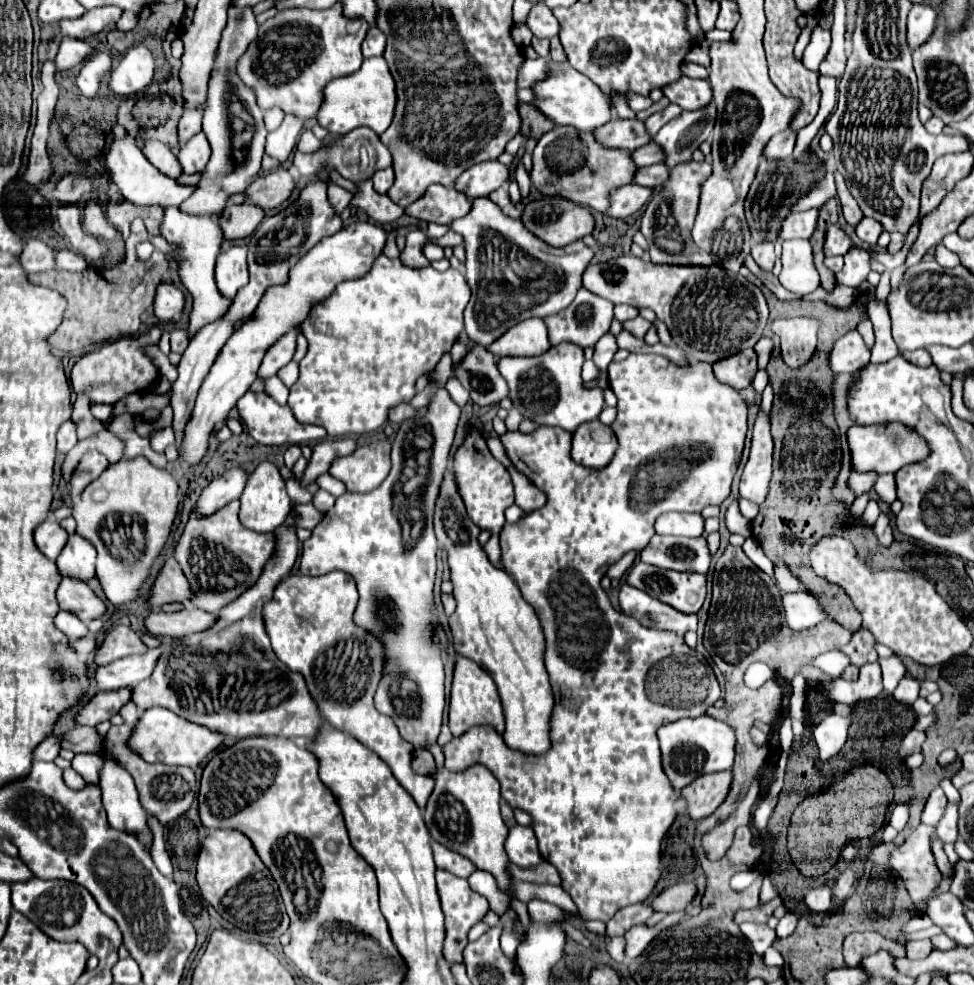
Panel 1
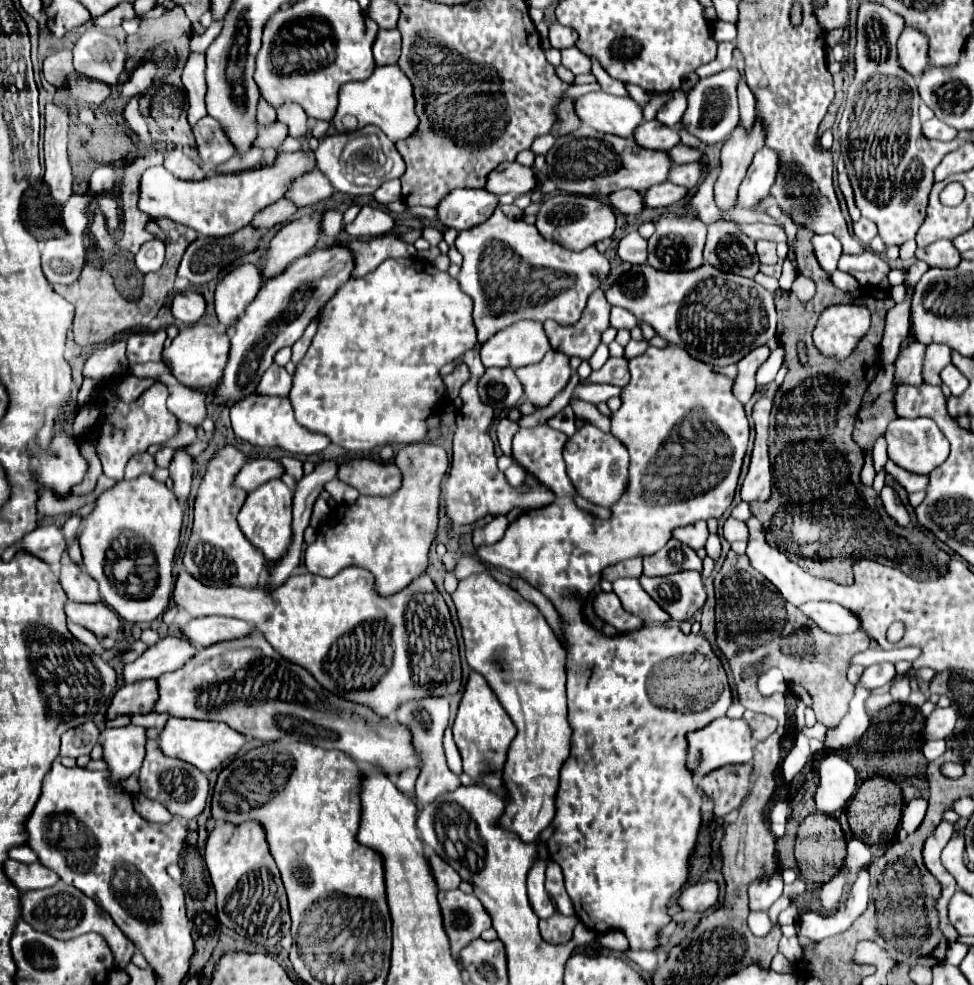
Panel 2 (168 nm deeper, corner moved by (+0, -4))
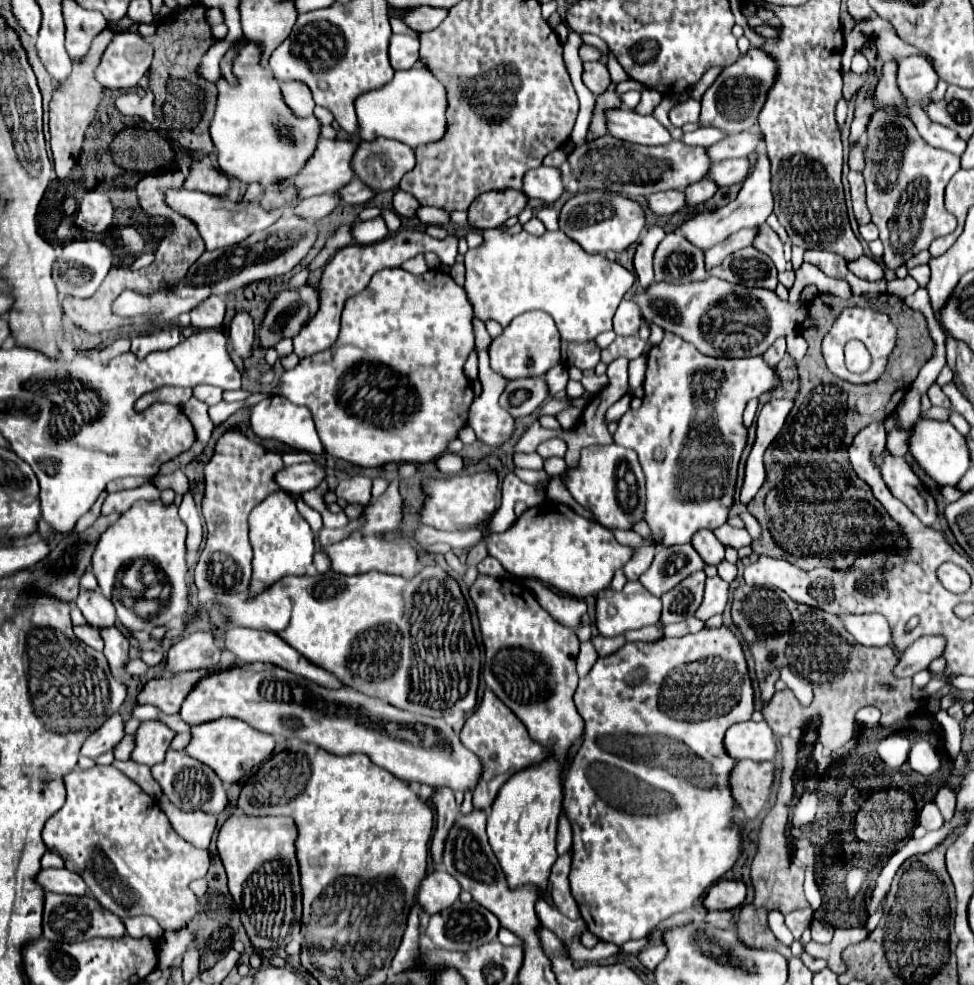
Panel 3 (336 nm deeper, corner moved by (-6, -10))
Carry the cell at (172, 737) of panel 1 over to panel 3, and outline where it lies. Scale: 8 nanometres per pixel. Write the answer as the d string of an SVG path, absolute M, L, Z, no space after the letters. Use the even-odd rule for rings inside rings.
M218 718L200 726L192 726L192 740L186 748L190 756L200 760L202 764L214 768L220 780L230 786L234 782L244 780L254 768L258 768L272 754L276 740L272 734L260 732L238 718Z

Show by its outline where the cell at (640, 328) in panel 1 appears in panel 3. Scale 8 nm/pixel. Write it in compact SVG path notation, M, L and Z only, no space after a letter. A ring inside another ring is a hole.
M616 336L616 340L602 350L600 360L604 364L610 364L610 360L616 360L616 358L634 360L644 354L644 348L646 348L646 342L640 340L638 336Z

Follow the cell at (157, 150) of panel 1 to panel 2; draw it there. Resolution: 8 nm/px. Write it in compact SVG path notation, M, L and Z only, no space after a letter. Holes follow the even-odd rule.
M172 150L170 154L166 154L164 168L182 180L202 180L204 178L204 170L194 160L184 156L180 150Z

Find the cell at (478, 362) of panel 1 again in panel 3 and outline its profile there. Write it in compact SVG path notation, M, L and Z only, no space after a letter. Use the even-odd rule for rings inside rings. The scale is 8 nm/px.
M520 378L510 380L504 394L500 396L502 408L506 408L514 418L534 414L550 396L548 386L542 378Z

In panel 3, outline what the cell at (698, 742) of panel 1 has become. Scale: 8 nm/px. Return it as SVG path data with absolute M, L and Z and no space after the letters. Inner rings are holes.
M740 722L728 728L726 732L726 750L730 752L730 756L734 756L736 760L770 760L776 756L776 738L770 730L770 726L766 722Z

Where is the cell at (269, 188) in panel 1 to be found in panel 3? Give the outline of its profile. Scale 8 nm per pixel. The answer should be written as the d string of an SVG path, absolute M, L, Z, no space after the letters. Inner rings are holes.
M354 178L344 190L340 190L340 196L346 204L368 204L374 200L374 190L366 184L362 184L362 180Z

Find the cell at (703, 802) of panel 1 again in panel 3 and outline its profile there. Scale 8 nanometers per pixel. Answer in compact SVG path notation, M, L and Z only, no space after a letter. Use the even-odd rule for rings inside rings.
M740 760L732 772L732 794L738 808L748 816L756 818L770 798L770 788L774 784L772 762Z

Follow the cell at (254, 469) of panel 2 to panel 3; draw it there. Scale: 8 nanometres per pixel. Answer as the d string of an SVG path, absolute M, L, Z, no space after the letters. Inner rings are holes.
M308 462L308 464L294 464L294 466L284 468L282 472L278 472L276 482L288 492L304 494L308 490L318 488L318 484L324 478L326 478L324 466L318 462Z

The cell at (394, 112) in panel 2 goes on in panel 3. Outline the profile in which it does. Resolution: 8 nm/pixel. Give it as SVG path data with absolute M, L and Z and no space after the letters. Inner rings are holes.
M428 68L400 70L382 88L358 96L356 114L360 122L360 138L376 140L382 136L404 142L412 148L438 142L448 130L446 108L448 108L446 86Z

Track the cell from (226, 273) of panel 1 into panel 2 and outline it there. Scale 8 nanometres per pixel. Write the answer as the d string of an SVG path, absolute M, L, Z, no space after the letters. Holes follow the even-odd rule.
M240 264L232 268L216 284L214 306L220 324L234 326L244 314L246 306L254 300L260 290L260 270L254 264Z

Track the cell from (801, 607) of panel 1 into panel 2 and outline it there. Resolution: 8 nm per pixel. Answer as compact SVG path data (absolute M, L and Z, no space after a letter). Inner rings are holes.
M806 602L800 606L800 612L830 634L850 634L860 624L850 610L832 602Z

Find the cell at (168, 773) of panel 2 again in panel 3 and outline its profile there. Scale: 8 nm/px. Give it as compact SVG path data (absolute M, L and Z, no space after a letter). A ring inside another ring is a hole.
M169 748L166 760L152 766L152 776L162 786L162 792L166 792L170 802L182 810L188 810L188 812L204 810L204 812L220 814L228 804L228 796L222 786L222 780L214 774L212 768L208 768L206 764L188 756L185 749L177 751Z

